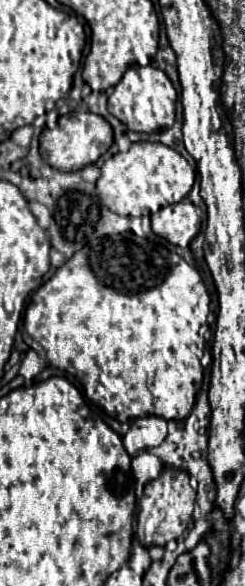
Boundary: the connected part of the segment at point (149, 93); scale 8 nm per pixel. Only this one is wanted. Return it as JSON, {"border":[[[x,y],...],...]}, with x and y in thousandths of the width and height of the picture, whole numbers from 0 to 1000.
{"border":[[[531,114],[506,131],[465,145],[441,166],[441,189],[490,203],[531,224],[563,227],[629,227],[710,213],[710,189],[718,189],[718,152],[686,128],[637,114]]]}

